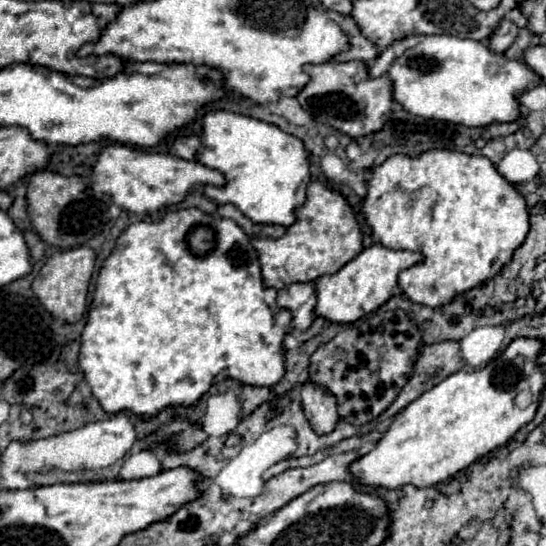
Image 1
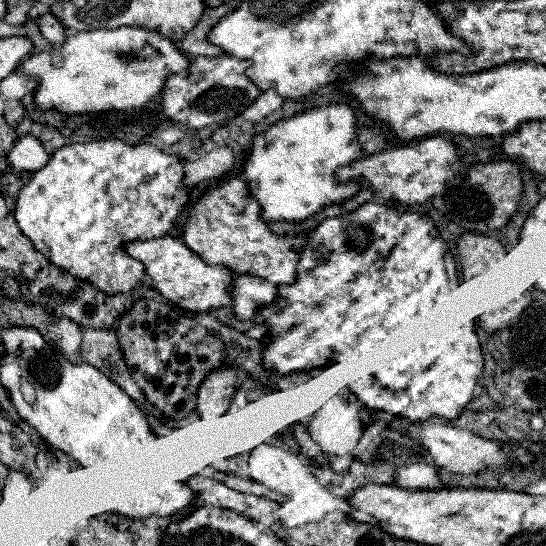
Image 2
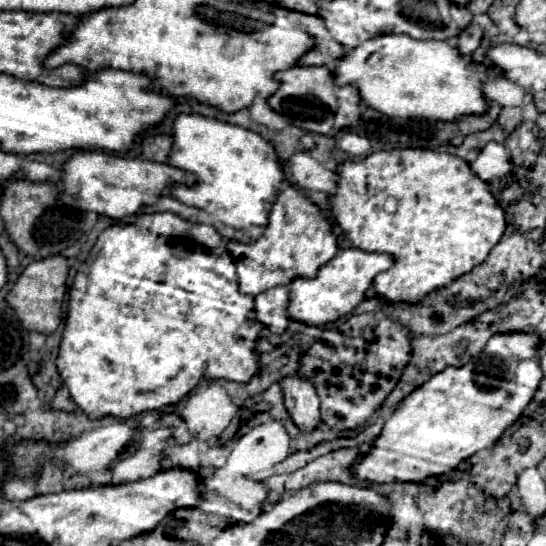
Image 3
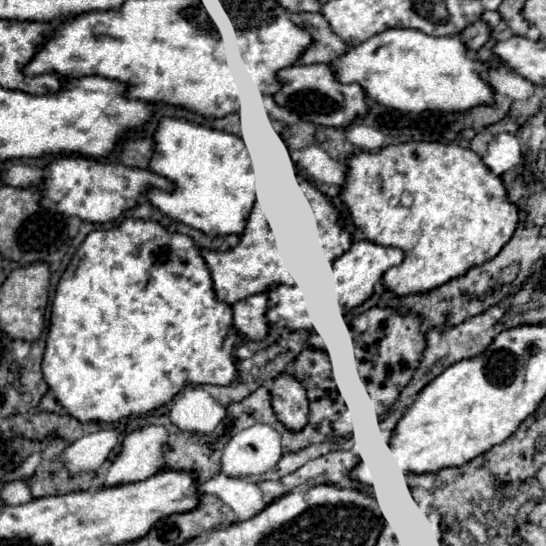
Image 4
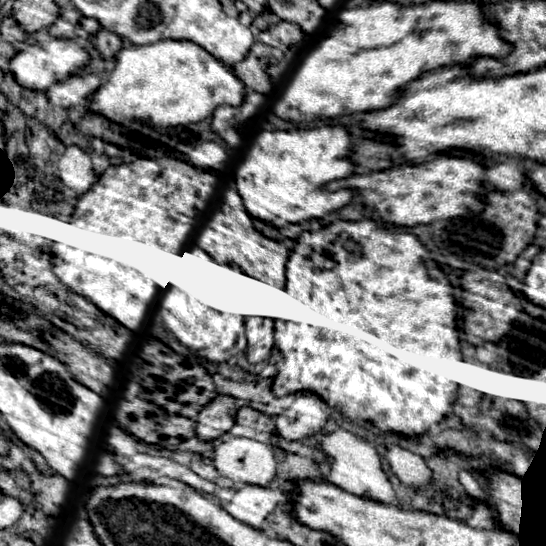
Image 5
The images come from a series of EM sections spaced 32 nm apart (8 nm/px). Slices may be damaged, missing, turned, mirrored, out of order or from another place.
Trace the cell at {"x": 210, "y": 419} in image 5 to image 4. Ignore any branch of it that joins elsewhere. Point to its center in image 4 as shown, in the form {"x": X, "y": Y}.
{"x": 290, "y": 402}

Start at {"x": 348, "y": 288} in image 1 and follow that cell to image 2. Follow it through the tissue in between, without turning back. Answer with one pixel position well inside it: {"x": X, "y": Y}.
{"x": 186, "y": 281}

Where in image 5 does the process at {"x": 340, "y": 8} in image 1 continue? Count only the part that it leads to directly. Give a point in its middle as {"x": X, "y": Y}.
{"x": 281, "y": 36}

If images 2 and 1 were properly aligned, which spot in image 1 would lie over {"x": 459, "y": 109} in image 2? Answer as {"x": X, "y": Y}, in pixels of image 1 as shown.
{"x": 86, "y": 115}

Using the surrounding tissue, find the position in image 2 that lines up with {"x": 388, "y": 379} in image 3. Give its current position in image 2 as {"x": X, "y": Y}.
{"x": 135, "y": 369}

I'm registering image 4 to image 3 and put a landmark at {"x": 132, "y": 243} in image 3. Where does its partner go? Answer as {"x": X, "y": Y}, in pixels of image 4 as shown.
{"x": 115, "y": 250}

